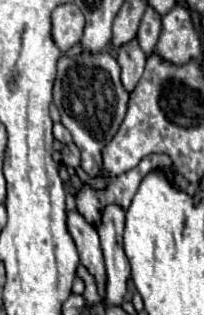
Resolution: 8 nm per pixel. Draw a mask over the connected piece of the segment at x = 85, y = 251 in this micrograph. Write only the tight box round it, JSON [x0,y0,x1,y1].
[67,211,105,283]

